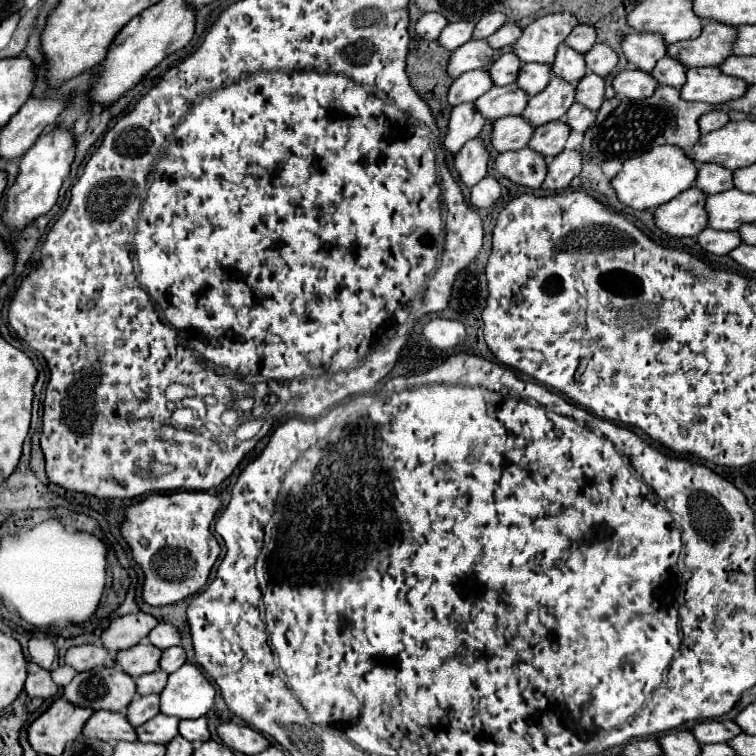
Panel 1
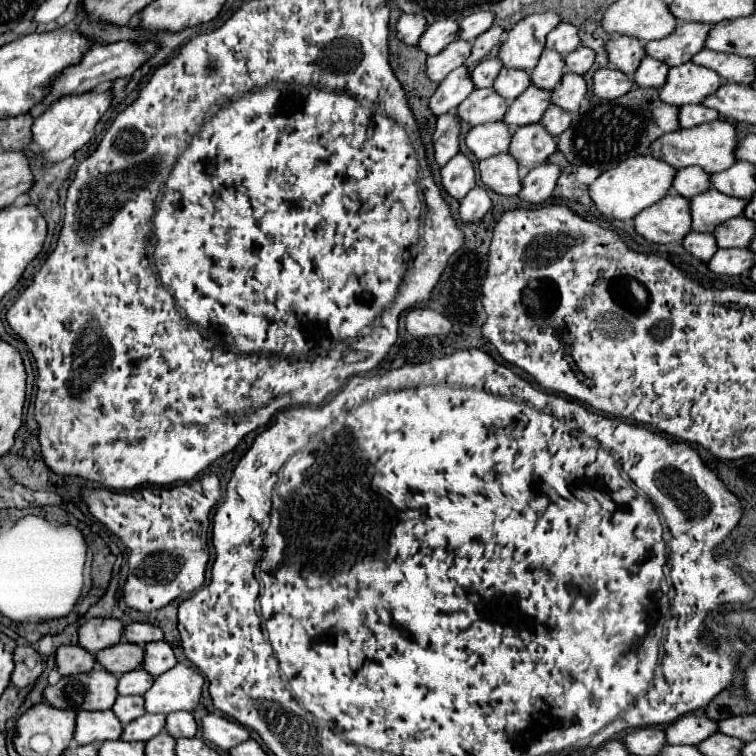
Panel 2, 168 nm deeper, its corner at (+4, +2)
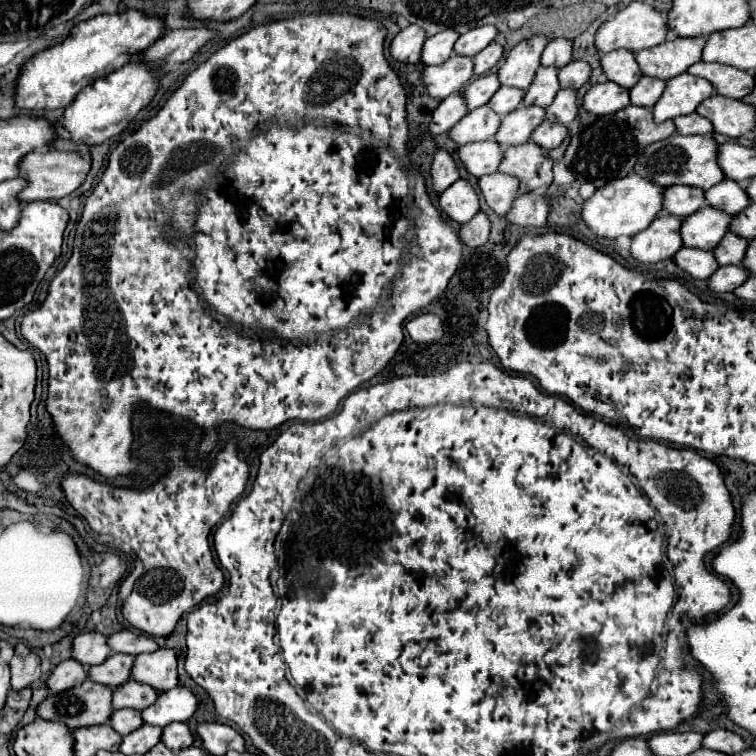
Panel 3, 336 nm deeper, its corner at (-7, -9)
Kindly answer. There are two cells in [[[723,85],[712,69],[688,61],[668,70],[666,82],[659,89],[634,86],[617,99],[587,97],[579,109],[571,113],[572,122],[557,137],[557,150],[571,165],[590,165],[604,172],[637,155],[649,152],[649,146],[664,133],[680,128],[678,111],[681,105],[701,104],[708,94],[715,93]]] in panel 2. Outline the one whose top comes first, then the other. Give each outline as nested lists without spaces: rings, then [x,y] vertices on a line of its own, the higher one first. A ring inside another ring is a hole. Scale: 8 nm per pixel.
[[[688,61],[668,70],[666,82],[659,88],[659,96],[664,103],[678,107],[701,104],[708,94],[715,93],[721,85],[723,82],[712,69]]]
[[[634,86],[617,99],[587,97],[579,109],[571,113],[572,122],[557,137],[557,150],[571,165],[590,165],[604,172],[637,155],[649,152],[649,146],[664,133],[680,128],[678,106],[668,105],[660,99],[659,89]]]

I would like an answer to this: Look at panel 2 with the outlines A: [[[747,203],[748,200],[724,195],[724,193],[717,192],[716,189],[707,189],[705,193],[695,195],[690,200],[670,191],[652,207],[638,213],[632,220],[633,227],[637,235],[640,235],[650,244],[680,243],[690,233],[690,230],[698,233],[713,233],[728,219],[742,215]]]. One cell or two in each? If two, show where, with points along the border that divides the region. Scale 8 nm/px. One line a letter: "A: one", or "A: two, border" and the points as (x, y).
A: two, border (689, 200), (688, 215), (692, 229)

